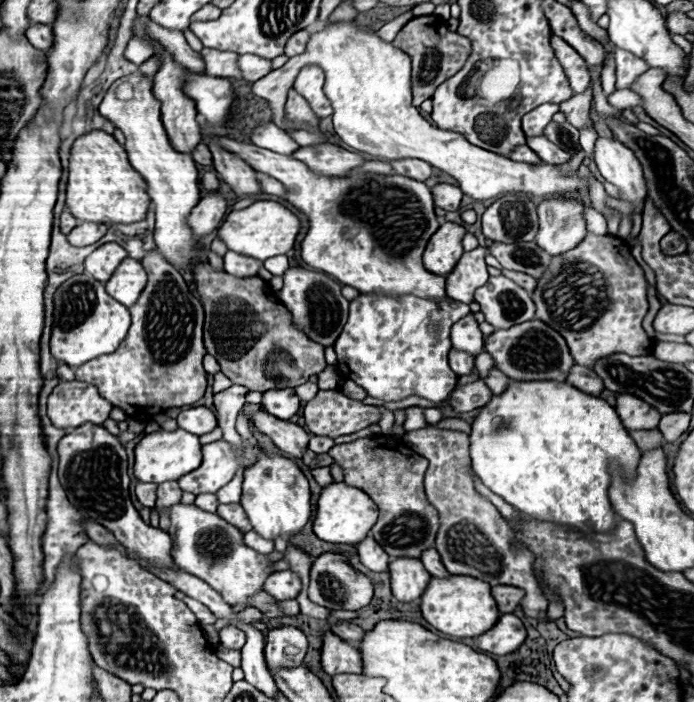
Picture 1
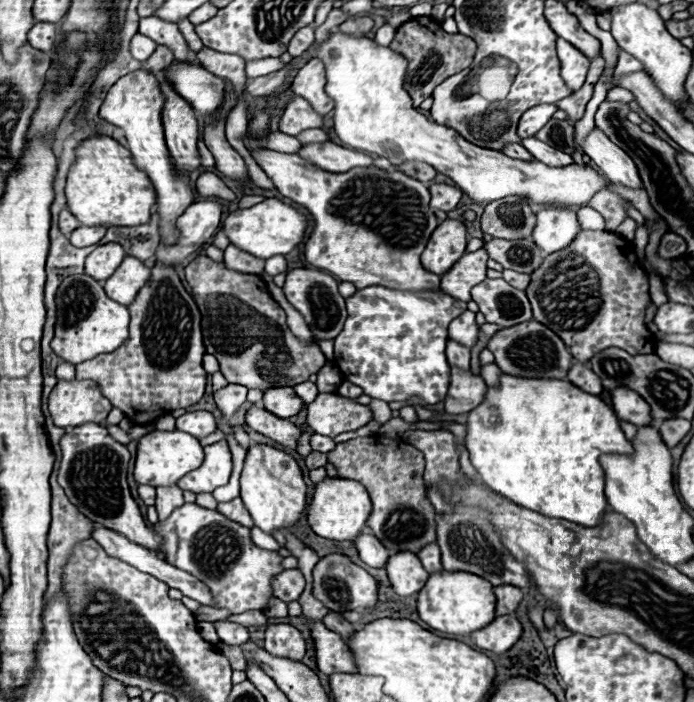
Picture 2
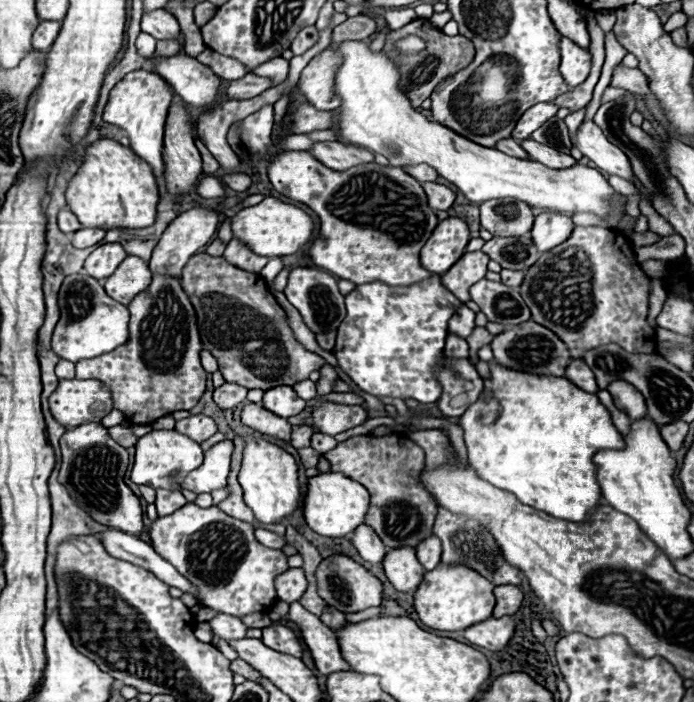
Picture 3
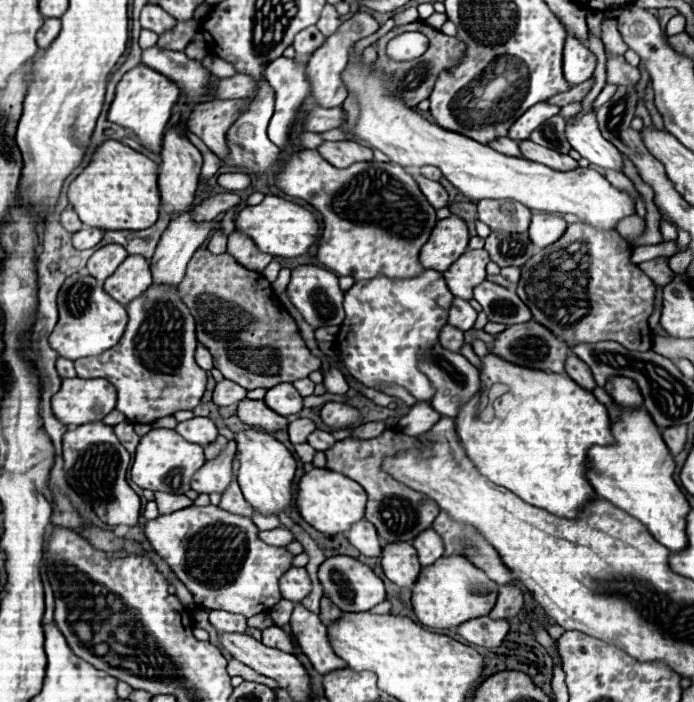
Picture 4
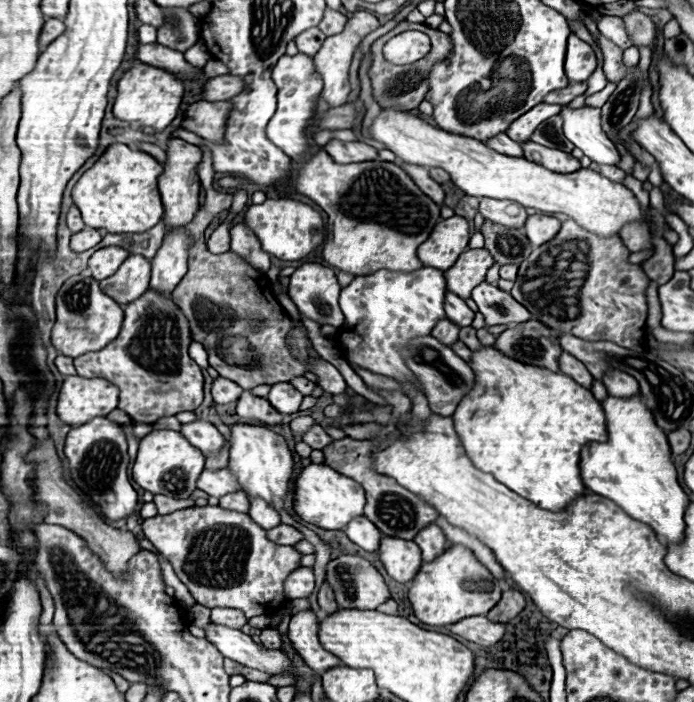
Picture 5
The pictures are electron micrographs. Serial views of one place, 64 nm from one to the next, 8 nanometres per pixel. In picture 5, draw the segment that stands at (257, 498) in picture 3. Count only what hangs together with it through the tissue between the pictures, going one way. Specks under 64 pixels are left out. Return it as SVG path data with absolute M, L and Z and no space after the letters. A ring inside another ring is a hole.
M236 422L230 426L230 472L236 476L236 480L252 494L264 498L268 504L272 504L272 496L282 498L288 492L288 482L292 476L292 452L286 444L286 440L272 432L268 426L256 426L256 424L242 424Z

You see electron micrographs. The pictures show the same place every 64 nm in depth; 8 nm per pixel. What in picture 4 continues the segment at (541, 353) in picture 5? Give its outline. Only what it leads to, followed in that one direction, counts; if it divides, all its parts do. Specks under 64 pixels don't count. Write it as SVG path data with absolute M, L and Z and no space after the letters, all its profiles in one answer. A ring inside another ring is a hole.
M530 320L524 324L514 324L514 326L506 328L504 332L500 332L496 336L492 352L512 364L518 364L518 366L562 374L564 372L564 358L568 356L568 346L564 340L556 338L546 326L540 326L536 320Z

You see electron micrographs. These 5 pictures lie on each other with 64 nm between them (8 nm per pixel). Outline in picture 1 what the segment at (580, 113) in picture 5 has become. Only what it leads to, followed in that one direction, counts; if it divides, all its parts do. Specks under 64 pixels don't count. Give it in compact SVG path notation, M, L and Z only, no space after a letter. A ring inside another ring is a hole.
M598 136L594 142L594 162L600 174L622 190L620 200L632 202L632 214L642 212L646 198L646 180L634 152L626 146L620 146L620 142L612 138Z

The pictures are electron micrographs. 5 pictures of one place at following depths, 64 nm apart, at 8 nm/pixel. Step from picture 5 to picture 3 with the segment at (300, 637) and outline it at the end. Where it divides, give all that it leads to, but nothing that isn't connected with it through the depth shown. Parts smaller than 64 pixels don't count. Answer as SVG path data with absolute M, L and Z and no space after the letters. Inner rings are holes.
M292 602L288 618L300 628L300 636L306 642L320 674L328 676L332 672L350 670L348 662L340 654L334 630L324 626L318 616L314 616L306 608L302 608L300 602Z

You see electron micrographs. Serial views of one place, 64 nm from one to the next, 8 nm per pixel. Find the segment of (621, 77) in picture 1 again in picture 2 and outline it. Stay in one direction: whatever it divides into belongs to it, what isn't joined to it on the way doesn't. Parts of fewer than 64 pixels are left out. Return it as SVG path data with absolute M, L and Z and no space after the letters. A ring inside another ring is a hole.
M620 52L620 56L618 56L618 66L616 66L616 70L614 70L614 74L628 74L628 72L638 72L638 70L642 70L642 64L636 60L636 58L632 58L630 54L626 54L626 52Z

